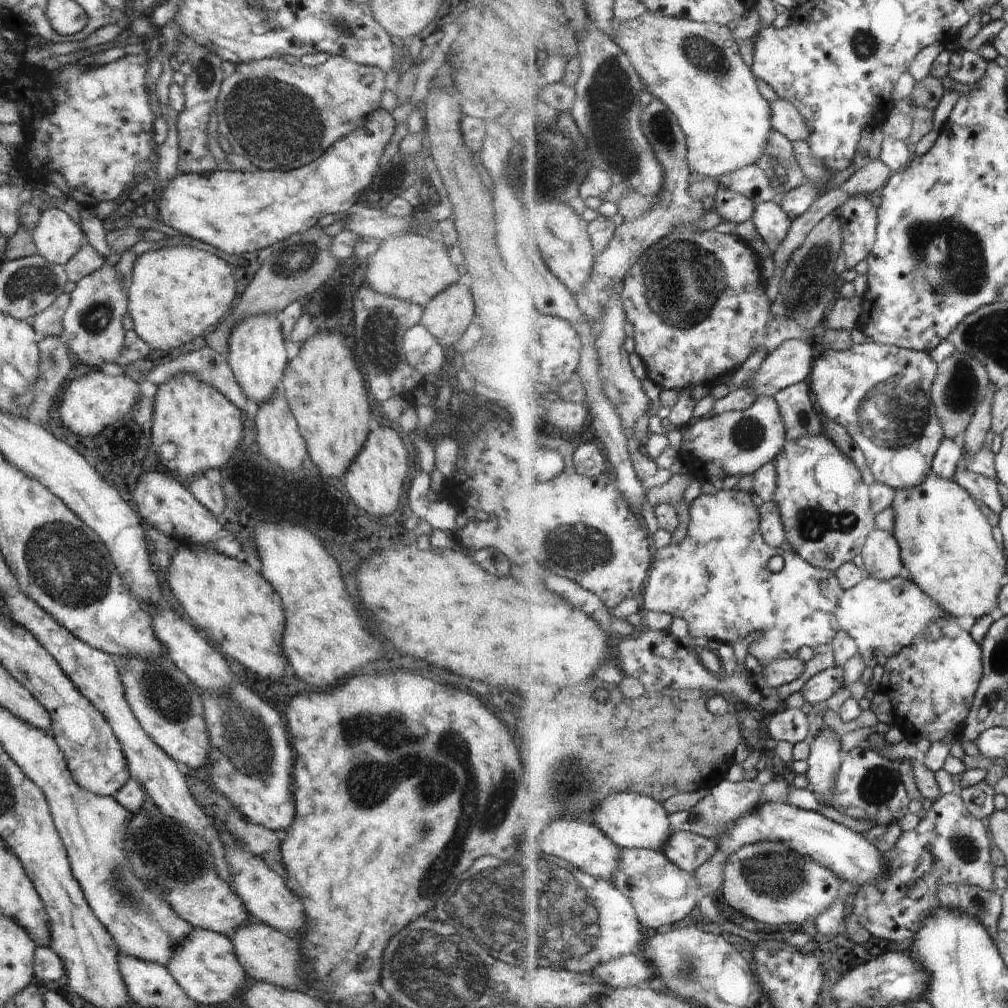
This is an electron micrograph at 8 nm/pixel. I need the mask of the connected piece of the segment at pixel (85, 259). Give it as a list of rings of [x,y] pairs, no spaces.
[[[84,237],[78,247],[78,252],[63,267],[67,274],[67,280],[73,283],[80,282],[84,276],[99,270],[105,264],[105,260],[105,257],[95,251]]]

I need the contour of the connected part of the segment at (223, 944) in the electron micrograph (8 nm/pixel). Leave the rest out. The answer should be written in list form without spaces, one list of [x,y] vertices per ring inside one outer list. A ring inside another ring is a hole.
[[[193,929],[173,947],[166,969],[185,995],[198,1004],[223,1005],[234,994],[240,996],[250,980],[237,962],[229,938],[205,929]]]

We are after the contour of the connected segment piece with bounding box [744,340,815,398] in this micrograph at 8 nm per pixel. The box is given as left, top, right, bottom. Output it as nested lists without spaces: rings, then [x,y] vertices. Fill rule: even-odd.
[[[792,340],[786,342],[780,349],[775,348],[768,354],[755,379],[748,382],[744,388],[755,389],[758,398],[776,397],[782,390],[806,381],[815,368],[812,347],[813,344]]]

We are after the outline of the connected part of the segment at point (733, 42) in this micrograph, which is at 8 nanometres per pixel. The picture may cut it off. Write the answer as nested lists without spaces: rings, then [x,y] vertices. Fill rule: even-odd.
[[[649,11],[637,20],[627,21],[626,23],[622,23],[615,18],[613,26],[617,35],[617,38],[614,40],[627,53],[627,56],[638,70],[651,94],[656,99],[662,100],[670,108],[670,111],[678,118],[682,129],[686,132],[689,143],[688,159],[693,172],[705,175],[706,177],[722,179],[727,175],[732,175],[735,171],[759,164],[759,161],[767,154],[767,147],[771,144],[771,137],[775,132],[775,122],[773,120],[773,115],[775,114],[773,111],[774,106],[764,97],[761,89],[758,88],[758,82],[756,82],[756,78],[752,74],[753,66],[748,66],[748,62],[742,58],[738,38],[736,38],[736,34],[727,25],[700,23],[681,17],[658,15]]]

